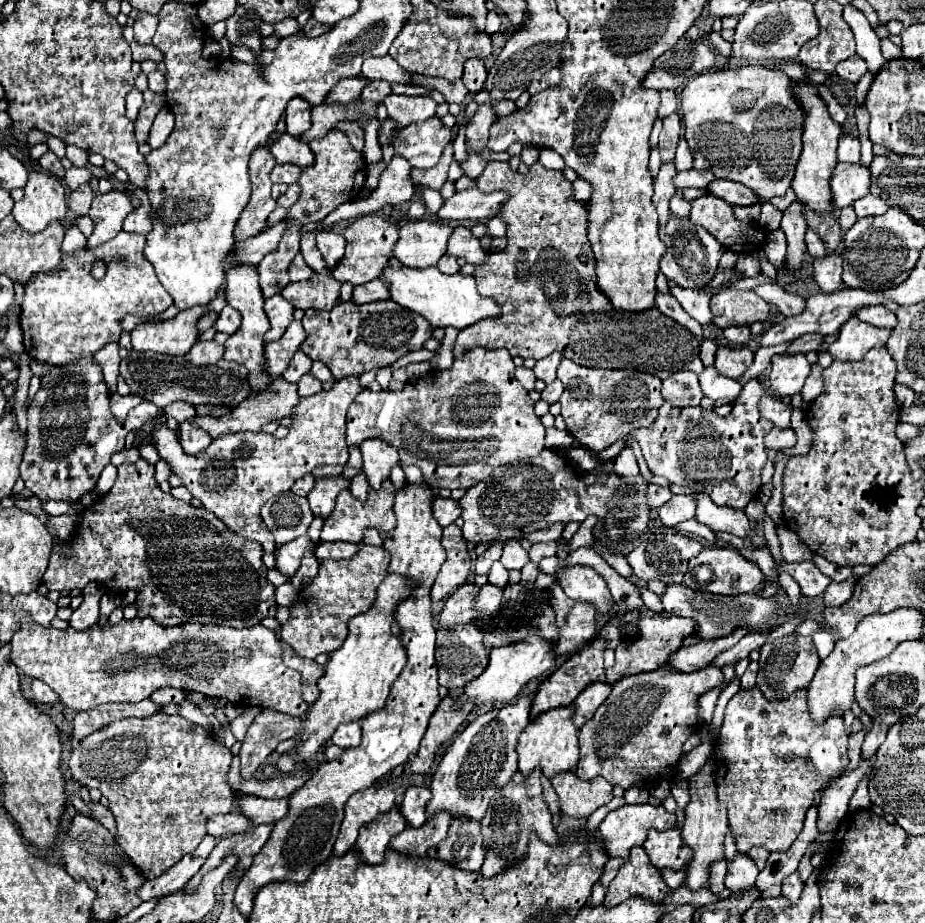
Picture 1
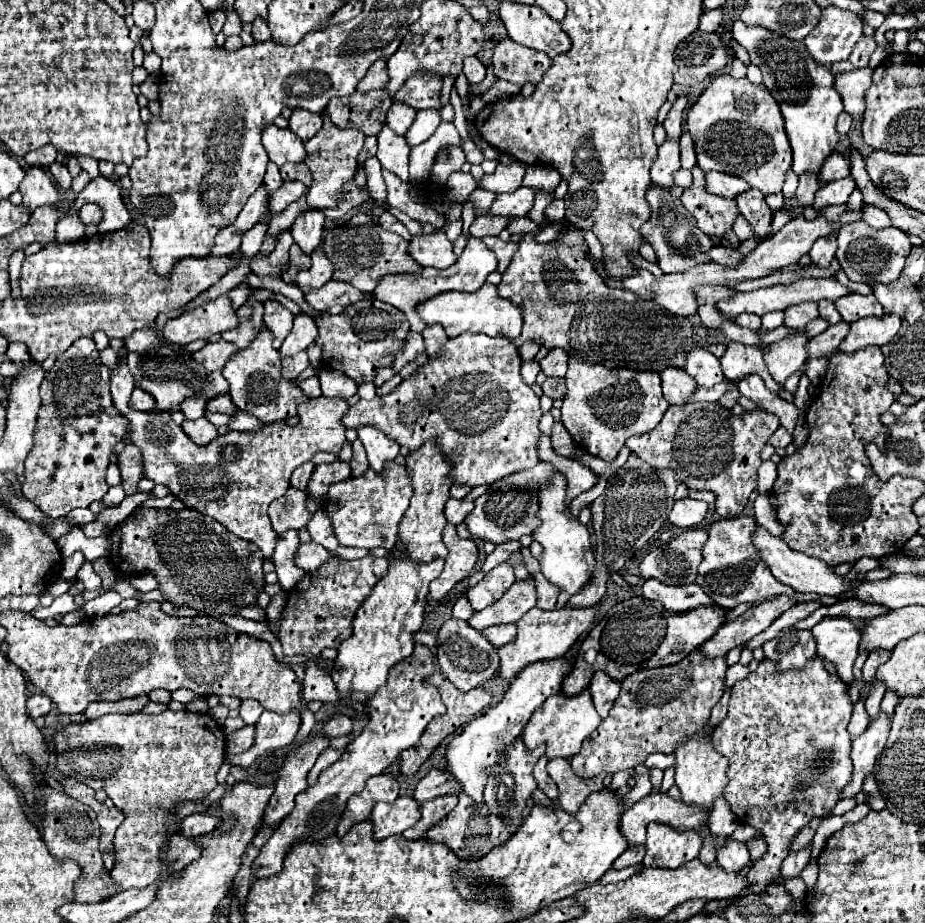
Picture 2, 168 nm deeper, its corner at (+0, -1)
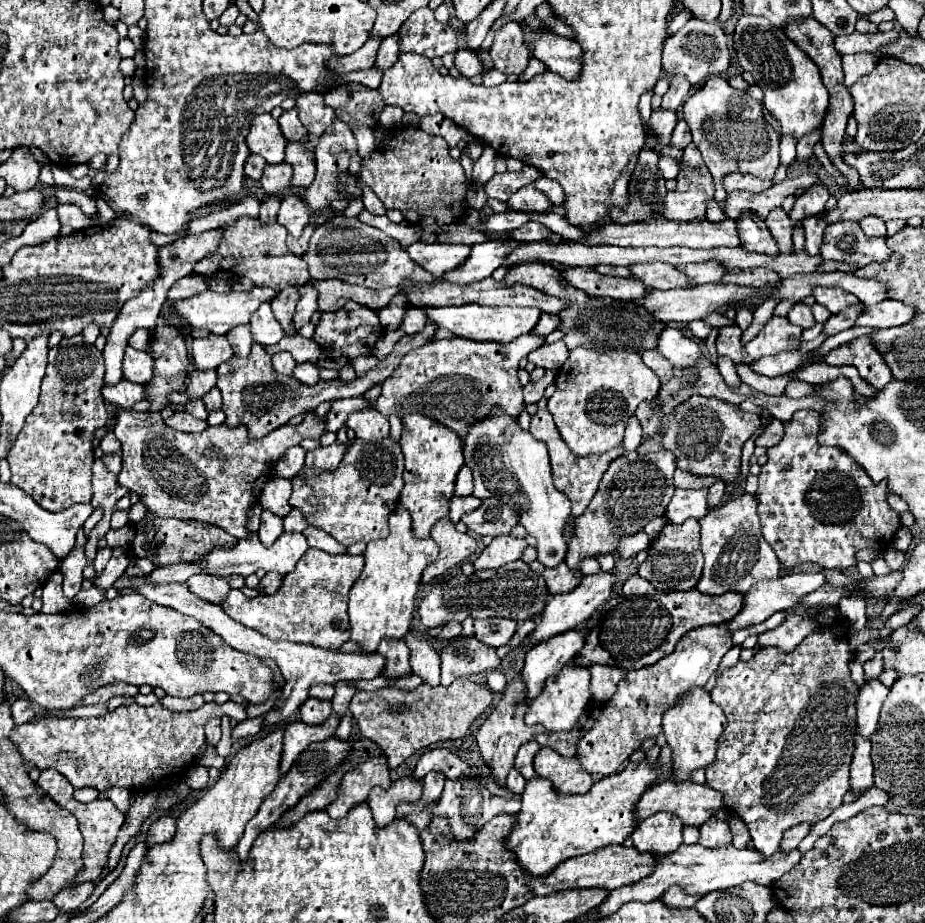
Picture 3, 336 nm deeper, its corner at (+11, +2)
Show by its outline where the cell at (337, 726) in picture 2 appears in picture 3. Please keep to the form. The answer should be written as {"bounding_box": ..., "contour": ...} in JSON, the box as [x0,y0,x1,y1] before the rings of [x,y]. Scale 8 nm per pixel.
{"bounding_box":[301,698,333,724],"contour":[[[309,698],[303,706],[301,706],[301,720],[305,724],[323,724],[333,712],[333,706],[329,700],[315,700],[315,698]]]}

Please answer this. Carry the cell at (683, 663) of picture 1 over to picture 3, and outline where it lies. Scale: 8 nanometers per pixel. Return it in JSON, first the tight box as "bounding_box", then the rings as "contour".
{"bounding_box":[727,574,825,632],"contour":[[[789,574],[771,580],[769,584],[757,584],[757,588],[749,590],[743,600],[741,612],[727,622],[729,632],[761,624],[773,612],[791,610],[797,606],[801,596],[817,590],[825,584],[825,576],[821,574]]]}

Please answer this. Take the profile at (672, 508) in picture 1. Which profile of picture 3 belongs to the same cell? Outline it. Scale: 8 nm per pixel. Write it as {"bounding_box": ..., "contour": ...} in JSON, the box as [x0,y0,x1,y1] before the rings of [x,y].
{"bounding_box":[665,490,707,524],"contour":[[[677,490],[665,516],[671,524],[681,524],[687,518],[703,518],[707,510],[707,490]]]}

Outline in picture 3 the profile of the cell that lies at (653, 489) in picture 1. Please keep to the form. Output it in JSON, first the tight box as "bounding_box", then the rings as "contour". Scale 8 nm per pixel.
{"bounding_box":[673,468,715,490],"contour":[[[679,468],[675,470],[673,476],[673,484],[677,490],[701,490],[701,488],[709,488],[715,480],[709,476],[693,476],[689,472],[681,472]]]}

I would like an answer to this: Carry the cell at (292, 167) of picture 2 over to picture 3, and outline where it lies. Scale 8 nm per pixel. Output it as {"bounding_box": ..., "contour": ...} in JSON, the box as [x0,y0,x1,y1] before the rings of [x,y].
{"bounding_box":[285,142,315,190],"contour":[[[297,142],[287,144],[285,162],[293,168],[293,178],[291,178],[293,188],[301,190],[301,188],[307,188],[313,182],[315,160],[309,160],[309,156],[305,156],[305,152],[301,152],[301,144],[297,144]]]}

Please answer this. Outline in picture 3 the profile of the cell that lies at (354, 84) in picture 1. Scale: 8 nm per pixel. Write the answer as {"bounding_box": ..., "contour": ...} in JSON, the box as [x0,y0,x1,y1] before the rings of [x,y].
{"bounding_box":[371,34,399,72],"contour":[[[397,34],[391,36],[391,38],[383,38],[383,40],[381,40],[381,46],[379,46],[379,50],[377,50],[377,58],[375,58],[371,70],[385,72],[389,66],[393,66],[393,62],[397,60],[397,56],[399,56]]]}

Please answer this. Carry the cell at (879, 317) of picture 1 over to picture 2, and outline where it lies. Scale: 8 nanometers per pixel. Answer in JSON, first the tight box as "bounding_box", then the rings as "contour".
{"bounding_box":[834,293,884,323],"contour":[[[850,293],[846,297],[840,297],[838,301],[834,301],[838,313],[842,315],[844,321],[854,323],[862,317],[880,317],[884,315],[884,309],[880,307],[880,303],[876,301],[874,295],[858,295],[858,293]]]}

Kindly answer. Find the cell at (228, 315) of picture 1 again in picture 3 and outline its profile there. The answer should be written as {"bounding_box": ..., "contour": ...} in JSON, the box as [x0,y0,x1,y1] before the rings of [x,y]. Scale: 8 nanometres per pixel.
{"bounding_box":[227,324,253,358],"contour":[[[249,324],[237,326],[231,332],[227,332],[227,340],[229,340],[235,356],[245,358],[249,354],[249,350],[251,350],[251,344],[253,344],[253,338],[251,338],[251,332],[249,332]]]}

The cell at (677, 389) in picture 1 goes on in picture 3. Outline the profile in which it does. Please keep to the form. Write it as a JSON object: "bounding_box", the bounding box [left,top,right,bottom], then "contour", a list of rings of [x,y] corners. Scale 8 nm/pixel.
{"bounding_box":[641,350,673,382],"contour":[[[657,350],[641,352],[641,356],[643,356],[643,362],[659,376],[661,382],[667,382],[669,378],[673,378],[673,366]]]}

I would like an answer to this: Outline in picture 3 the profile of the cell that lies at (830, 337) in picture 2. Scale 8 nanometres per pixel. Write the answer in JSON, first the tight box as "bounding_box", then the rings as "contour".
{"bounding_box":[821,306,863,338],"contour":[[[861,306],[861,308],[847,308],[845,312],[839,312],[839,314],[831,316],[831,318],[825,322],[825,326],[823,326],[823,330],[821,330],[821,336],[829,338],[829,336],[833,336],[833,334],[837,334],[837,332],[841,332],[841,330],[851,328],[853,322],[855,322],[855,318],[861,314],[861,310],[863,310],[863,306]]]}

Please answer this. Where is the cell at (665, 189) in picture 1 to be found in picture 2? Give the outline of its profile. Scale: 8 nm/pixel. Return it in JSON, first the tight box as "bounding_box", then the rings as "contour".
{"bounding_box":[652,139,680,187],"contour":[[[664,139],[664,143],[658,145],[658,155],[652,163],[652,181],[662,187],[674,185],[674,171],[680,169],[680,143],[678,139]]]}

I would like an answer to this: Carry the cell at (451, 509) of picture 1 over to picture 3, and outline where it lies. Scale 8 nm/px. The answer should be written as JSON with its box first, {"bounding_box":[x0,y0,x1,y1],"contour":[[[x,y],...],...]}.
{"bounding_box":[449,496,481,522],"contour":[[[453,496],[449,500],[449,518],[453,522],[459,522],[459,518],[465,514],[465,512],[471,512],[473,508],[477,508],[477,504],[481,504],[479,498],[475,496]]]}

